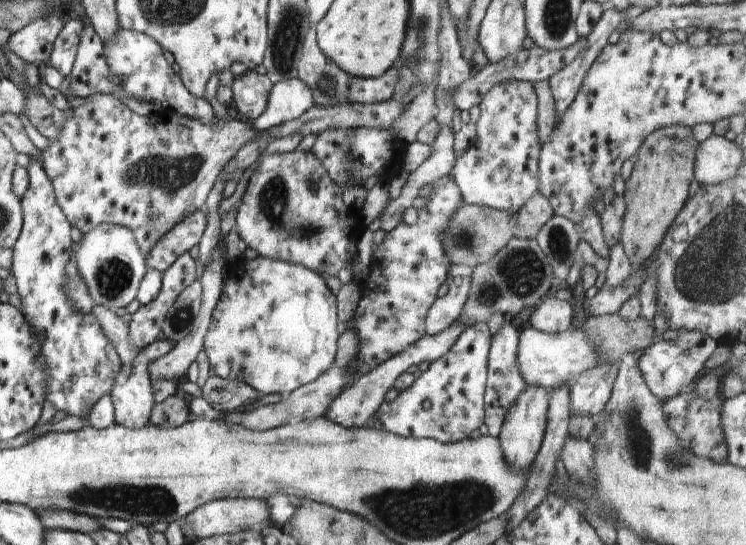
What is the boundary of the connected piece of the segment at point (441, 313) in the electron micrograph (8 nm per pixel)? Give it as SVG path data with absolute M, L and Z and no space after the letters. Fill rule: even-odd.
M453 265L447 279L448 292L438 297L428 309L425 318L425 332L435 335L446 330L450 324L459 320L471 287L473 268L466 265Z

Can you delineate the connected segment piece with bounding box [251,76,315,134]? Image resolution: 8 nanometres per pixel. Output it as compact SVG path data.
M297 76L284 79L271 86L267 109L251 123L258 132L266 132L273 126L301 117L310 107L314 106L310 87Z

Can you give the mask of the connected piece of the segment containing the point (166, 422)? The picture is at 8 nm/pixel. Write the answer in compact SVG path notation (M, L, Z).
M174 394L152 407L149 423L163 429L171 429L182 426L191 417L188 404L182 397Z

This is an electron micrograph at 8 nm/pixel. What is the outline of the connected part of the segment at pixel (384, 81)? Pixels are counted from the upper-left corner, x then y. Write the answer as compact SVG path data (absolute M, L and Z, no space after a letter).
M392 66L378 78L350 77L348 102L374 104L390 100L398 74L399 68Z

